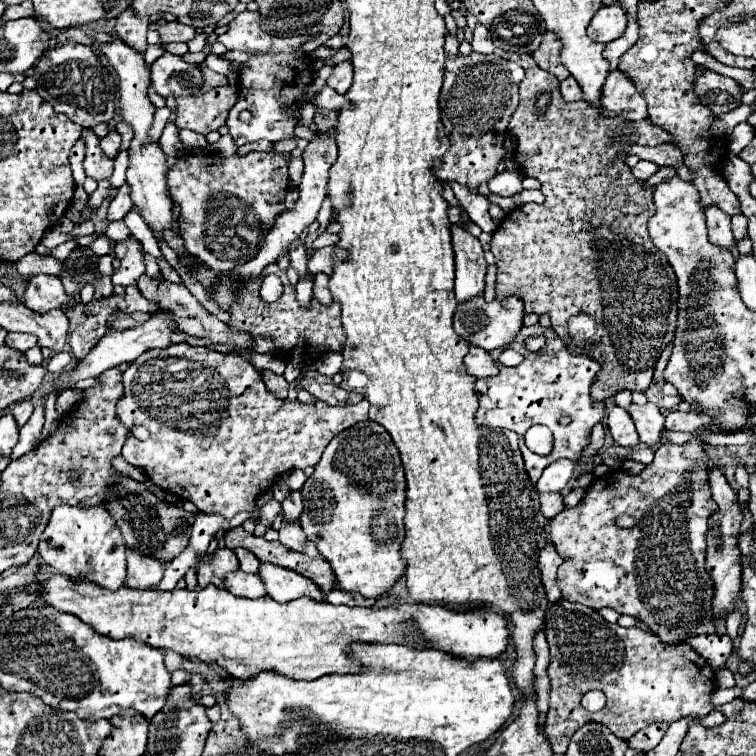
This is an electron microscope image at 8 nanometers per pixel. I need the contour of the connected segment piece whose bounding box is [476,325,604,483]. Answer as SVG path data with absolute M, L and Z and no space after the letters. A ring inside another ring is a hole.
M542 325L522 327L520 335L516 337L516 343L512 343L510 347L520 351L520 339L524 339L524 335L530 337L536 333L546 337L546 345L540 351L536 351L536 353L526 351L524 361L518 367L504 367L500 363L500 367L498 367L500 373L496 377L476 381L476 391L480 391L480 407L476 413L476 423L488 425L488 427L512 429L518 433L526 473L532 479L532 483L536 483L536 479L540 477L542 469L548 463L552 463L560 457L566 457L576 463L580 459L582 451L590 445L592 427L596 423L600 423L604 417L604 403L594 403L592 399L588 399L592 375L596 375L596 371L600 371L600 367L596 367L596 361L592 361L590 357L572 355L568 351L566 343L552 331L552 327L542 327ZM564 415L570 417L568 425L558 423L558 419ZM534 423L542 423L552 431L554 449L550 455L536 455L524 445L524 433Z

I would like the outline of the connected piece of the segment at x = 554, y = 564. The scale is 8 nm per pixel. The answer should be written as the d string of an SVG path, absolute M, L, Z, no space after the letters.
M548 543L540 551L540 557L538 557L538 565L540 565L540 571L542 571L542 583L546 587L546 595L548 595L550 603L560 601L560 597L562 597L562 593L560 593L560 589L556 585L556 571L562 565L562 561L564 559L558 555L558 551L554 549L552 543Z

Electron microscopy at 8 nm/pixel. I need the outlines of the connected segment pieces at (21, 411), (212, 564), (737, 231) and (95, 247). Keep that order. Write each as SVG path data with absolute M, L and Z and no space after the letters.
M20 401L20 403L16 403L14 405L14 409L12 409L12 415L14 415L14 419L16 419L16 423L22 427L26 421L28 421L28 417L32 415L32 403L28 403L28 401Z
M218 547L212 561L201 562L196 567L198 587L206 587L210 583L214 583L216 587L224 587L224 577L236 569L240 569L236 553L228 547Z
M742 213L732 215L732 231L734 231L734 239L740 241L742 237L746 237L746 219Z
M105 235L97 237L89 247L98 256L104 256L111 252L110 239Z

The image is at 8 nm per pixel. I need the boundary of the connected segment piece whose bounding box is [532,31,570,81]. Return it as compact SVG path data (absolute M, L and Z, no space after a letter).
M546 31L542 43L540 43L538 49L532 53L532 59L536 61L538 67L542 67L544 71L554 73L554 75L562 81L562 79L566 79L570 73L568 73L566 67L560 63L558 53L560 53L560 43L556 43L556 37L554 37L550 31Z

